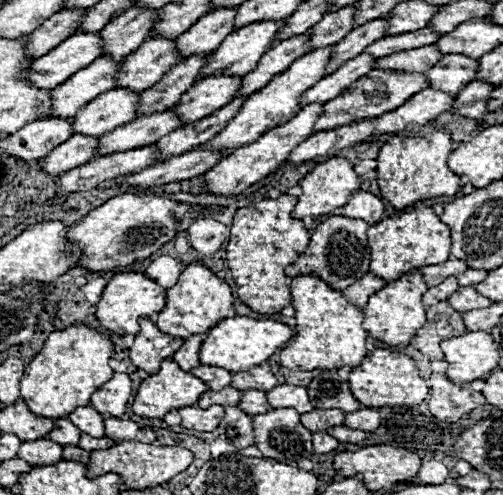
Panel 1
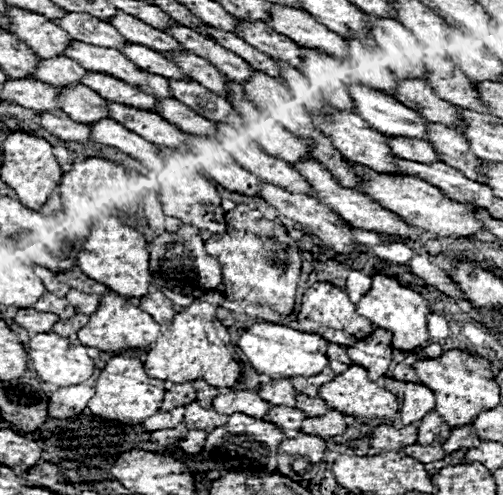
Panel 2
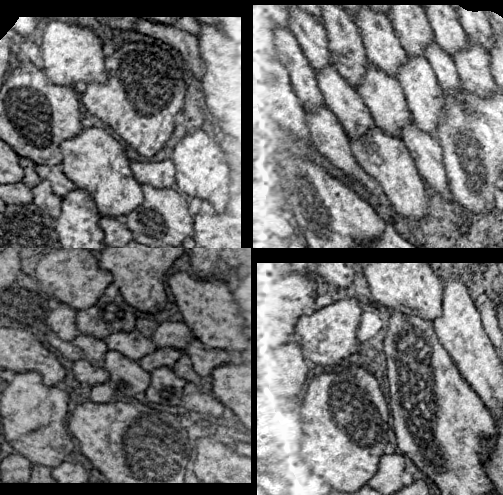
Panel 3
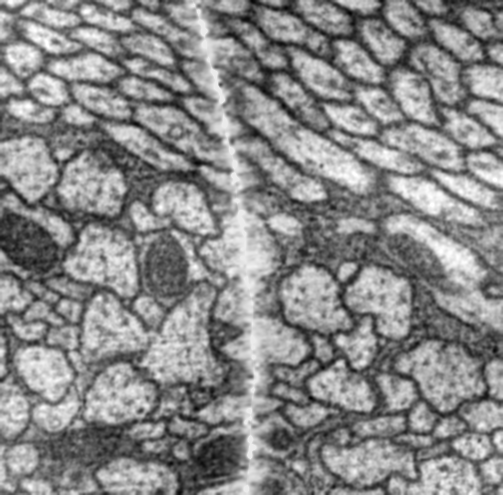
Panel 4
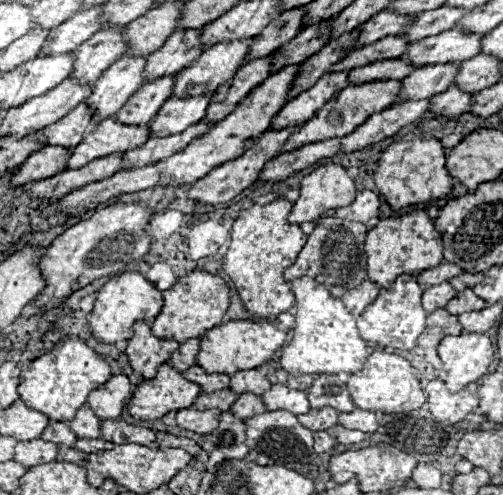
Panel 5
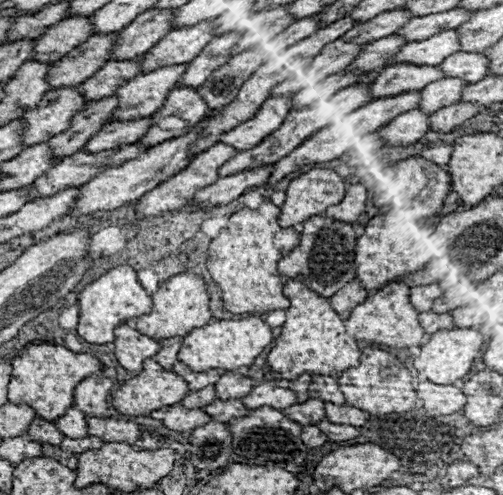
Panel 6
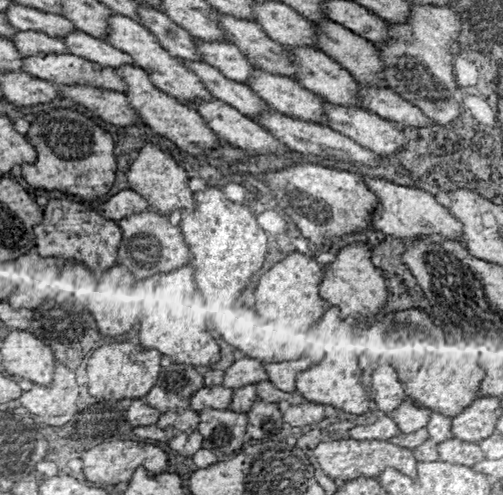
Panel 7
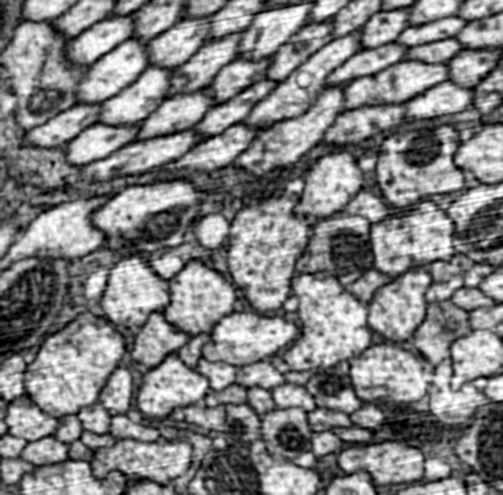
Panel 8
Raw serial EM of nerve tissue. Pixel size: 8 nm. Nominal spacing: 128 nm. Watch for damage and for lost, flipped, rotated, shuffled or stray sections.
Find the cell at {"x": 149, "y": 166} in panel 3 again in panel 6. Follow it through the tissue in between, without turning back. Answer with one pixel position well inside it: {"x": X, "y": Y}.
{"x": 351, "y": 205}

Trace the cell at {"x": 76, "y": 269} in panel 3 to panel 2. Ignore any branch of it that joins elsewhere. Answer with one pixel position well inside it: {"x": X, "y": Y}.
{"x": 124, "y": 392}

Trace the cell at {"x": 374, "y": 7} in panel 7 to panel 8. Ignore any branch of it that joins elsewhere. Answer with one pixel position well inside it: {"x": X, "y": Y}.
{"x": 88, "y": 11}

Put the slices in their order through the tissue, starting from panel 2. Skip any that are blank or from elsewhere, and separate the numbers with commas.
2, 6, 4, 5, 1, 8, 7, 3

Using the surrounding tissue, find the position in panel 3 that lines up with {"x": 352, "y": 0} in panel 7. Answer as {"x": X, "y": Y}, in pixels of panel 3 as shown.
{"x": 469, "y": 85}

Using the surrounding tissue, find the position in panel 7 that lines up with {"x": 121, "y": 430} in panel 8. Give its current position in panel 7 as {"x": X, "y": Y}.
{"x": 389, "y": 431}

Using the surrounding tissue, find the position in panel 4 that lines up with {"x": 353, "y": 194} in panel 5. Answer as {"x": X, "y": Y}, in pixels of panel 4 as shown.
{"x": 150, "y": 203}

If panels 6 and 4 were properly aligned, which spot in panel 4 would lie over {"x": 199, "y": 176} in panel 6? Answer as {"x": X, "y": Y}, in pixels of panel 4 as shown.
{"x": 296, "y": 174}

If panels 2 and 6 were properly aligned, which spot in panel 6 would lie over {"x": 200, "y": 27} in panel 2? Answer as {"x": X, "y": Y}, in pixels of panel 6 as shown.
{"x": 300, "y": 31}

